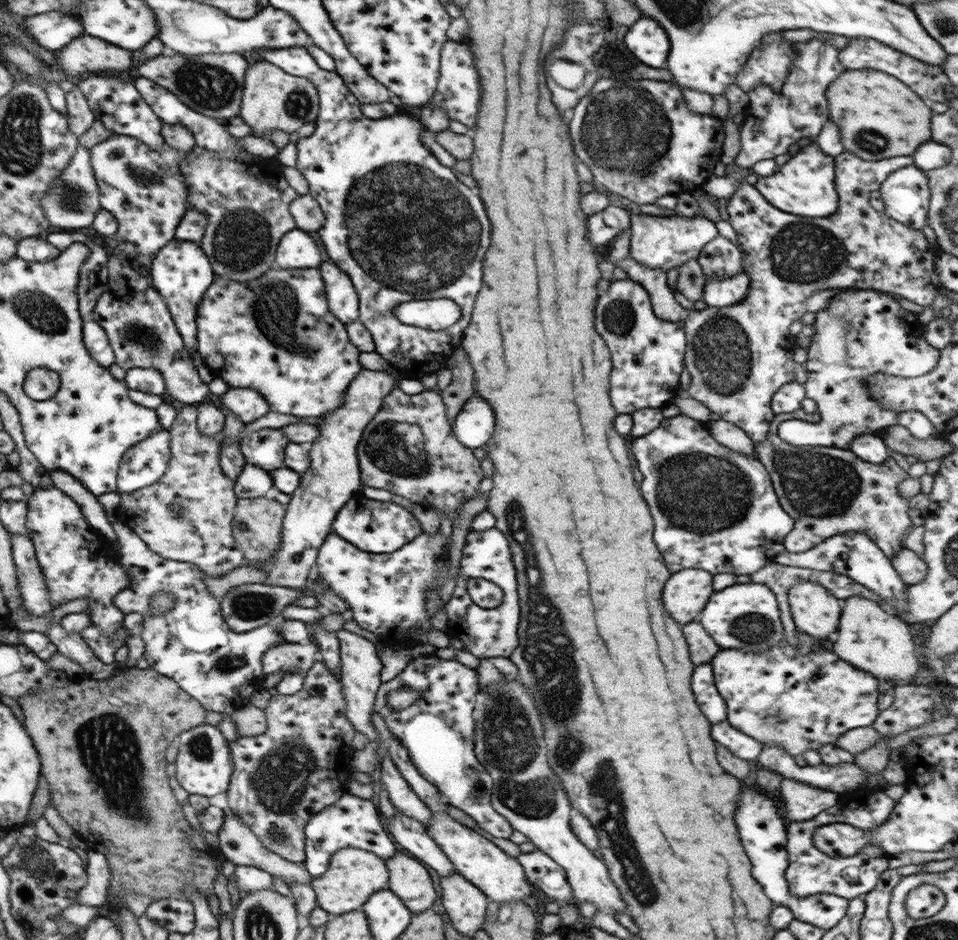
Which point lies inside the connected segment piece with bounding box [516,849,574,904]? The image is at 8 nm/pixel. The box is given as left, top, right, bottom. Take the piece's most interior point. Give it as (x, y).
(540, 870)

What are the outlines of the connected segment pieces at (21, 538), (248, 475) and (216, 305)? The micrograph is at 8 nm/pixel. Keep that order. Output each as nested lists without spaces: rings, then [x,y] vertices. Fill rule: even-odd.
[[[10,534],[10,538],[13,561],[17,568],[18,588],[24,606],[30,616],[45,617],[56,608],[56,605],[49,600],[42,568],[36,558],[35,546],[26,535]]]
[[[246,462],[243,471],[235,480],[234,487],[238,499],[254,499],[265,497],[266,492],[273,487],[273,482],[269,471]]]
[[[270,268],[263,276],[259,276],[256,280],[248,282],[238,282],[229,278],[216,276],[216,286],[212,286],[212,290],[208,290],[208,298],[204,298],[204,302],[200,301],[200,314],[196,315],[196,322],[200,322],[200,342],[197,344],[196,354],[199,361],[211,368],[215,377],[224,380],[228,387],[246,388],[260,391],[264,400],[270,406],[269,411],[284,415],[294,415],[302,418],[318,417],[332,413],[340,406],[344,405],[344,395],[346,389],[350,387],[352,380],[360,373],[361,365],[359,364],[359,350],[350,342],[345,324],[340,322],[331,312],[325,295],[325,284],[321,277],[319,268],[294,268],[294,269],[278,269]]]

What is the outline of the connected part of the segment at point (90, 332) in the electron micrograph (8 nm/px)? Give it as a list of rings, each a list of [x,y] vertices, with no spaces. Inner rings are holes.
[[[94,319],[83,321],[83,338],[90,357],[96,363],[106,368],[115,364],[115,351],[111,347],[110,339],[103,327]]]

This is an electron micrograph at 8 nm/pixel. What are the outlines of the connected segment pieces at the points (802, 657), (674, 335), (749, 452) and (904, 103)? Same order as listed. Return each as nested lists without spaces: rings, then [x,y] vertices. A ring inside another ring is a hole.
[[[783,643],[774,646],[762,652],[744,652],[742,650],[722,650],[712,659],[712,668],[714,668],[714,680],[720,696],[725,700],[727,706],[727,721],[734,727],[755,738],[759,743],[766,745],[780,745],[784,747],[793,757],[802,754],[807,750],[817,751],[820,745],[835,743],[838,737],[847,730],[870,726],[879,715],[877,702],[879,701],[878,680],[873,674],[865,673],[863,670],[840,660],[840,657],[829,649],[812,651],[810,654],[800,654],[797,652],[797,644],[794,646]]]
[[[630,278],[612,281],[608,290],[600,292],[594,310],[596,332],[604,338],[609,348],[612,372],[610,374],[610,400],[618,414],[632,414],[644,408],[664,408],[675,398],[680,378],[685,370],[685,348],[687,340],[681,322],[659,320],[653,313],[648,291]]]
[[[715,420],[708,423],[710,435],[722,446],[734,452],[757,458],[753,441],[738,426],[726,420]]]
[[[874,69],[862,70],[844,70],[836,82],[827,88],[827,101],[829,118],[832,118],[842,136],[844,148],[852,154],[859,156],[860,160],[866,162],[876,162],[888,158],[901,157],[909,161],[910,156],[916,152],[916,149],[925,142],[931,140],[931,120],[934,111],[904,84],[898,82],[895,76],[882,74]]]

